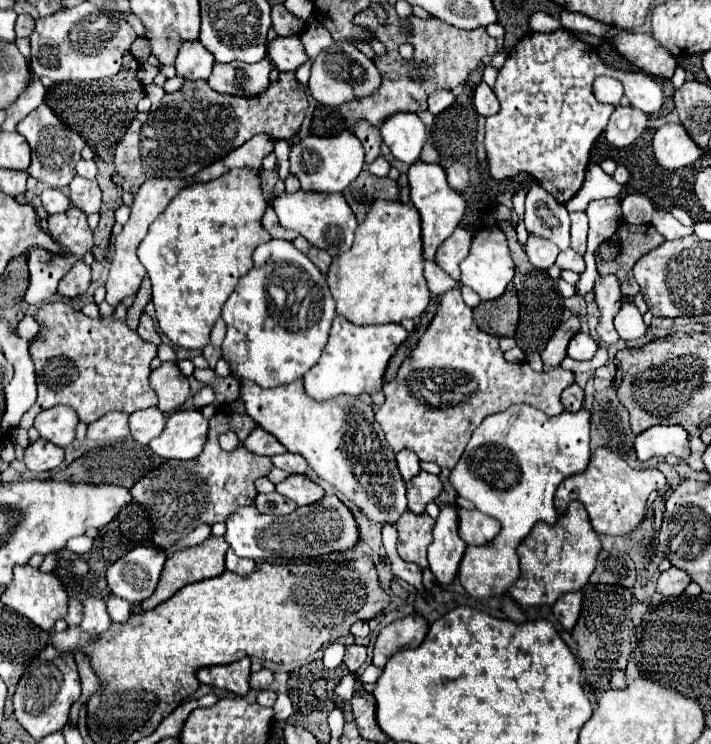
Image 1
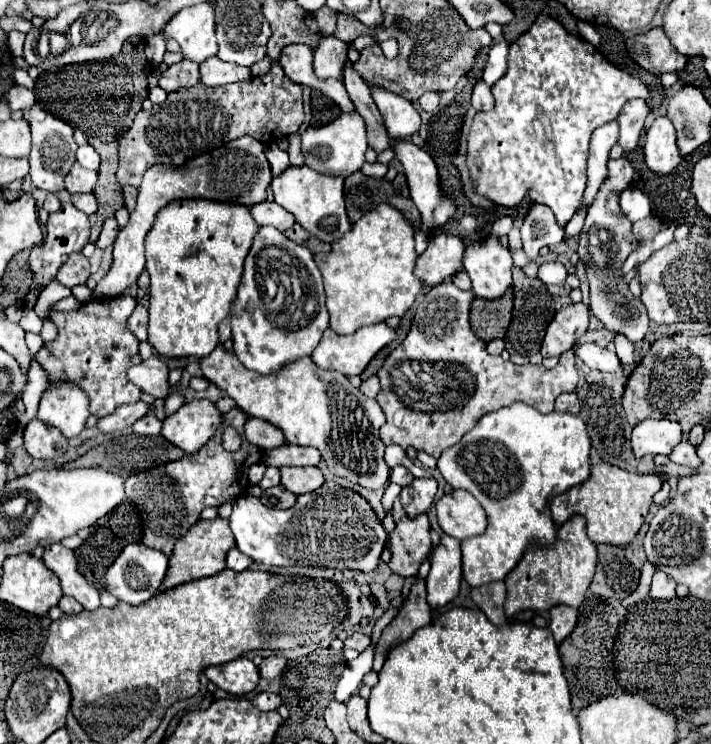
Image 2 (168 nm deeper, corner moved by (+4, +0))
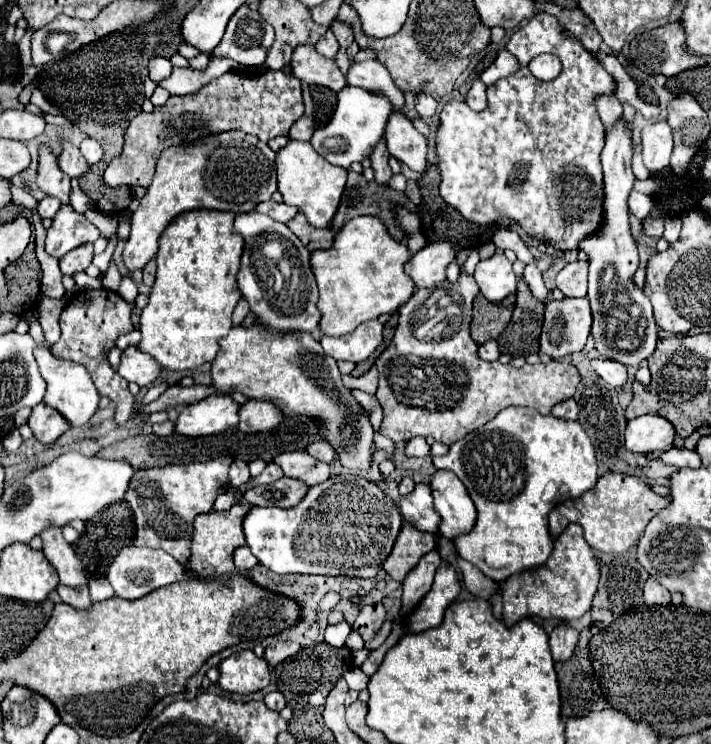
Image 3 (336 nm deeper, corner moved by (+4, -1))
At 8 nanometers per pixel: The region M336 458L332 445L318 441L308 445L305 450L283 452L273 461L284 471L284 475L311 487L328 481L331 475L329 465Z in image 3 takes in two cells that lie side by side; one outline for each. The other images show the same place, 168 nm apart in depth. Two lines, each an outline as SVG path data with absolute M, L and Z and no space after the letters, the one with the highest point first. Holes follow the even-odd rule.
M326 441L314 442L313 444L308 445L305 450L314 458L328 463L329 465L337 458L333 446Z
M307 450L283 452L273 460L289 478L301 480L308 487L328 481L329 464L311 456Z

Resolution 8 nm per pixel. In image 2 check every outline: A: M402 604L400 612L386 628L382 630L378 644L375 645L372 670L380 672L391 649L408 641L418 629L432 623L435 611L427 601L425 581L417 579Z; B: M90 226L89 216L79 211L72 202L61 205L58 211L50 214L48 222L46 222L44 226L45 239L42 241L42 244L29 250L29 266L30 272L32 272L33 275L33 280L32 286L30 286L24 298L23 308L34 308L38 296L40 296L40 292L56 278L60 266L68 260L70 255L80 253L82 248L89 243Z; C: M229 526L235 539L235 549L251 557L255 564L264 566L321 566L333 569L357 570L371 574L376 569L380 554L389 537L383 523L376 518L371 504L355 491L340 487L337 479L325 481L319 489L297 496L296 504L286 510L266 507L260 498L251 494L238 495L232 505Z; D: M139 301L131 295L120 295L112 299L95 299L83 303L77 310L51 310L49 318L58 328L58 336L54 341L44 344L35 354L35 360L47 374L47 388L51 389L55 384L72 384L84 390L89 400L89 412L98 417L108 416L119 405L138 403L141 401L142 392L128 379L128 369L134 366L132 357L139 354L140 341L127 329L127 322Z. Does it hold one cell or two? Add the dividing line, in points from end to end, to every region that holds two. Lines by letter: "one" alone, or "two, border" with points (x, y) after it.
A: one
B: one
C: one
D: one

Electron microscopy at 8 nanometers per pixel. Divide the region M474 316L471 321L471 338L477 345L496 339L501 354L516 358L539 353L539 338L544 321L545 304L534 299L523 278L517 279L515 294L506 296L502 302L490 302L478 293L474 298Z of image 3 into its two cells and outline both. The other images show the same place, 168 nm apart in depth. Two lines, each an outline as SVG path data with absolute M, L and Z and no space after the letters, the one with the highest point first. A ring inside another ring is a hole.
M523 278L517 279L516 305L510 323L496 339L501 354L516 358L539 353L545 304L534 299Z
M478 293L474 298L474 316L471 321L471 338L477 345L498 338L510 323L517 297L515 294L506 296L502 302L490 302Z

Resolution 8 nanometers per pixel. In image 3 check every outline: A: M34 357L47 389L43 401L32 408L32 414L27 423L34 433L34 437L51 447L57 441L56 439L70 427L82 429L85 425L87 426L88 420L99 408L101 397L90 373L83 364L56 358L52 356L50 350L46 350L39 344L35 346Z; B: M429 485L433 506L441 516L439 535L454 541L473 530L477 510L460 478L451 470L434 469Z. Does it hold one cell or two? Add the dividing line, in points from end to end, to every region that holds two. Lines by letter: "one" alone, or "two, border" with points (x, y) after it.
A: two, border (43, 400), (59, 412), (71, 426)
B: one

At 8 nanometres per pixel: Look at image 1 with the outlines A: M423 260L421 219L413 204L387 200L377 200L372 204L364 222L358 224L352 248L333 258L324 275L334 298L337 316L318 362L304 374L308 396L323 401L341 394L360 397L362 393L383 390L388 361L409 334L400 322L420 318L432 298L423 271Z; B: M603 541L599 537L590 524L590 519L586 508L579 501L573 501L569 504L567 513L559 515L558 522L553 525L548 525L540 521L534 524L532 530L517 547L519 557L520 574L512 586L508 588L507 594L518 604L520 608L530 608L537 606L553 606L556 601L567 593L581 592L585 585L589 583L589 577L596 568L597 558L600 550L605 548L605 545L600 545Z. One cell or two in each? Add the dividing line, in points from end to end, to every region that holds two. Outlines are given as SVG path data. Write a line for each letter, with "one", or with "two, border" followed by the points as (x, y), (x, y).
A: two, border (337, 315), (340, 314), (352, 323), (359, 325), (385, 322), (399, 323)
B: one

